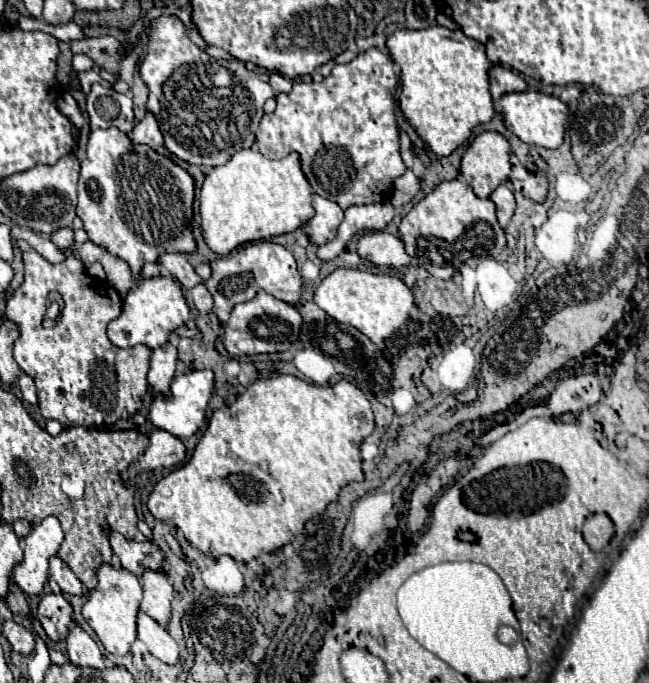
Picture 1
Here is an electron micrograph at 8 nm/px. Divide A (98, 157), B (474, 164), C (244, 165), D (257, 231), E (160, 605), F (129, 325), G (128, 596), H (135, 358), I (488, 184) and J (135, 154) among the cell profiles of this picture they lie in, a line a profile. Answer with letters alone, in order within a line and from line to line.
A J
B I
C D
E
F
G
H

